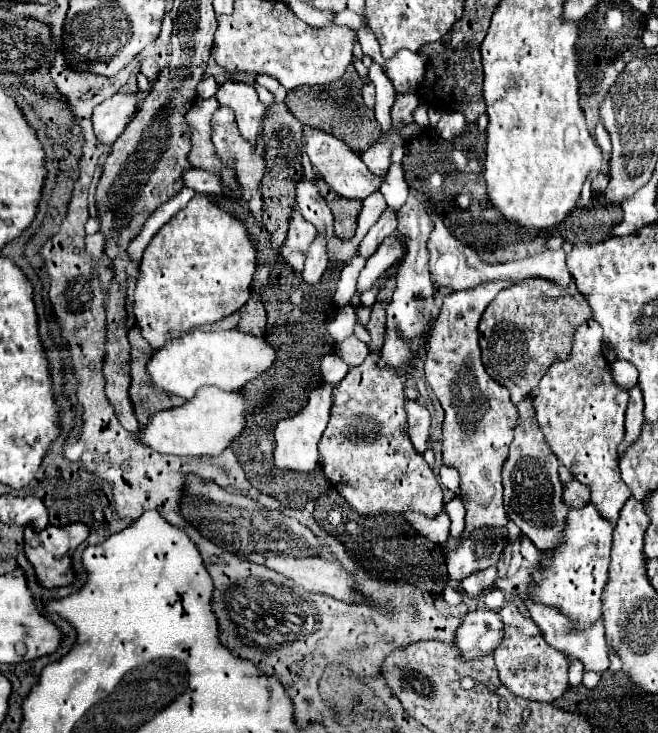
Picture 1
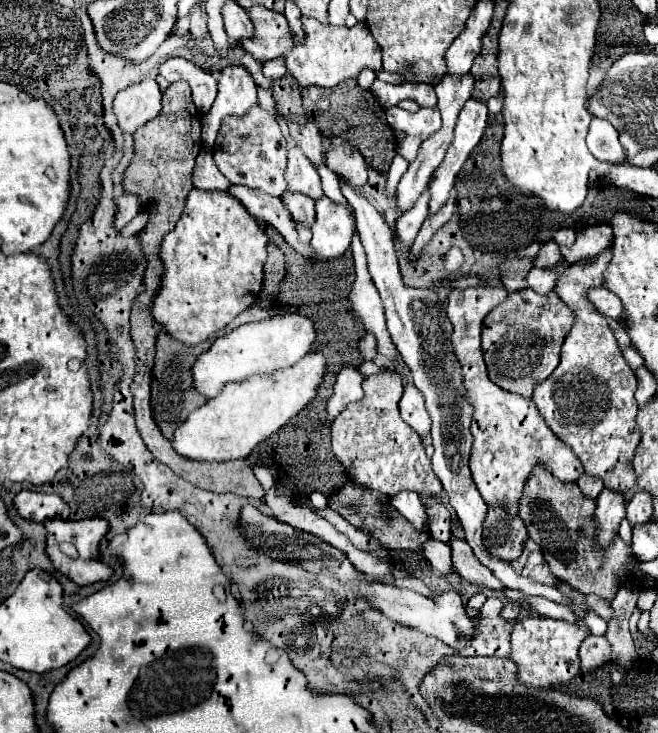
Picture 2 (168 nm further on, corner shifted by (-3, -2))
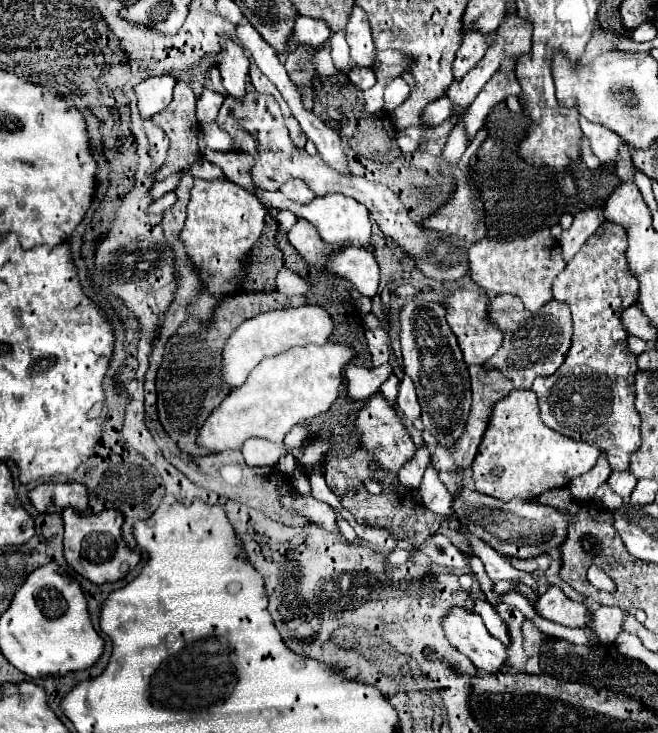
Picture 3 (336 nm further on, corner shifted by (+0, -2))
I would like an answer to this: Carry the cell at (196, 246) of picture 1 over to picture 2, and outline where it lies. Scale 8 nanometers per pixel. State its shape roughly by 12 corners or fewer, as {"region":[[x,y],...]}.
{"region":[[190,191],[160,245],[152,319],[202,343],[258,301],[268,237]]}

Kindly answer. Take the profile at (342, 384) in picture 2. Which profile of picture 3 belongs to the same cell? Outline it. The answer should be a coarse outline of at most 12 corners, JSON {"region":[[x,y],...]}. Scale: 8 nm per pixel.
{"region":[[347,365],[347,397],[363,401],[379,391],[393,367]]}

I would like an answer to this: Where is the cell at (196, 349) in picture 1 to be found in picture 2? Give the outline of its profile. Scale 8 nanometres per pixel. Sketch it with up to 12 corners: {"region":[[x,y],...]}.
{"region":[[274,315],[222,337],[192,363],[206,399],[272,375],[316,339],[302,315]]}

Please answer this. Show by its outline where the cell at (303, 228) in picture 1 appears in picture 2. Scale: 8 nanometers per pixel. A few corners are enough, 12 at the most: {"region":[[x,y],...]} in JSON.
{"region":[[286,193],[284,203],[296,225],[314,225],[314,201]]}

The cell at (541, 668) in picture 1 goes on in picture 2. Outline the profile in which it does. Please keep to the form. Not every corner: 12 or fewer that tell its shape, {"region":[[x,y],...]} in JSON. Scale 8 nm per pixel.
{"region":[[548,617],[510,631],[516,681],[570,683],[588,627]]}

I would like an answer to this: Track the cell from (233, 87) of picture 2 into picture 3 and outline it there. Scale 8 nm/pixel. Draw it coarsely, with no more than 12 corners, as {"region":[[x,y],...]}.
{"region":[[221,35],[219,69],[231,97],[243,97],[249,59]]}

